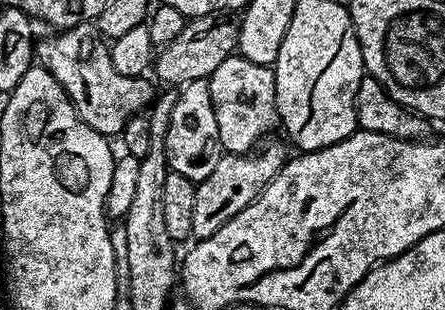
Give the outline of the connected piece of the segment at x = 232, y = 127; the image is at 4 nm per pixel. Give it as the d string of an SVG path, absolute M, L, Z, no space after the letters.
M236 54L225 58L225 62L221 62L217 70L213 70L207 85L213 110L217 114L217 134L223 143L224 153L250 152L264 139L262 136L271 127L276 127L279 111L275 105L274 67L249 62L245 57Z

